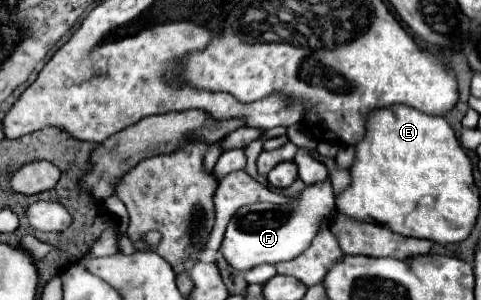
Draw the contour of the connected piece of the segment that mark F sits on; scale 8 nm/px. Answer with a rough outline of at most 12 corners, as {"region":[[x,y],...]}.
{"region":[[329,179],[297,203],[253,203],[227,223],[237,271],[291,261],[335,215]]}

